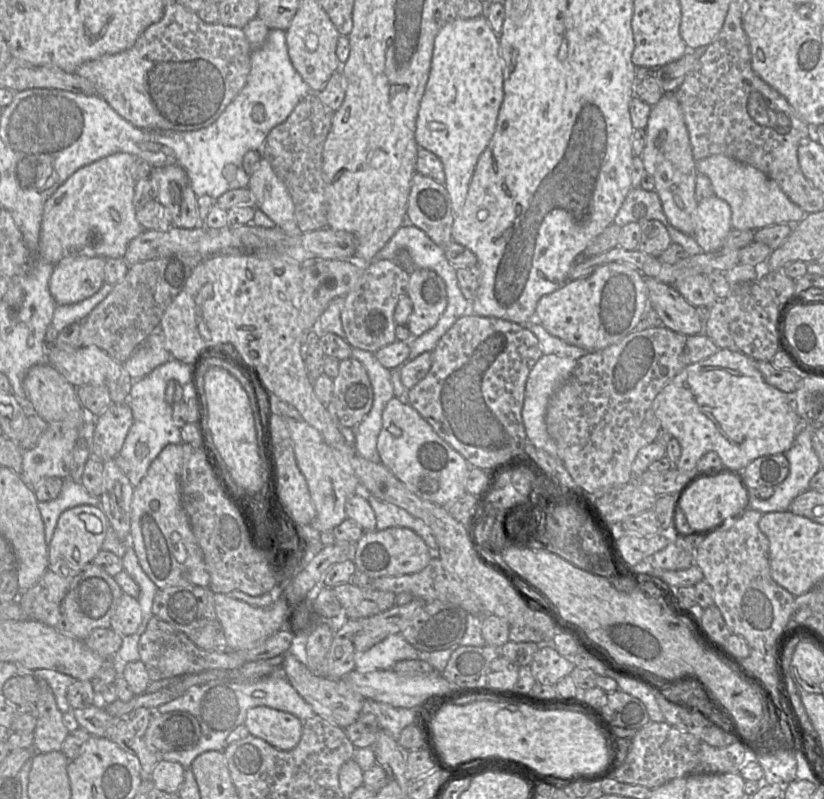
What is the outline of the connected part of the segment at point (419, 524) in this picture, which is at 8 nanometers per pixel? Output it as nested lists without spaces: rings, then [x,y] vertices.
[[[363,490],[365,497],[376,516],[376,530],[384,530],[391,527],[409,528],[419,535],[431,552],[438,550],[437,542],[433,536],[431,529],[425,523],[410,515],[404,509],[382,501],[367,490]]]

